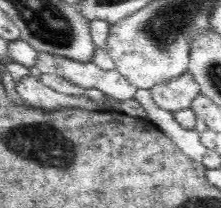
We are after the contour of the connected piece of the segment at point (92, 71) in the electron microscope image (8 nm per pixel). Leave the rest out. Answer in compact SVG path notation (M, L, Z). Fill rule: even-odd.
M37 51L33 65L41 74L56 74L81 86L84 90L90 88L101 90L118 104L134 99L137 89L116 69L104 70L94 61L82 62L58 54Z

